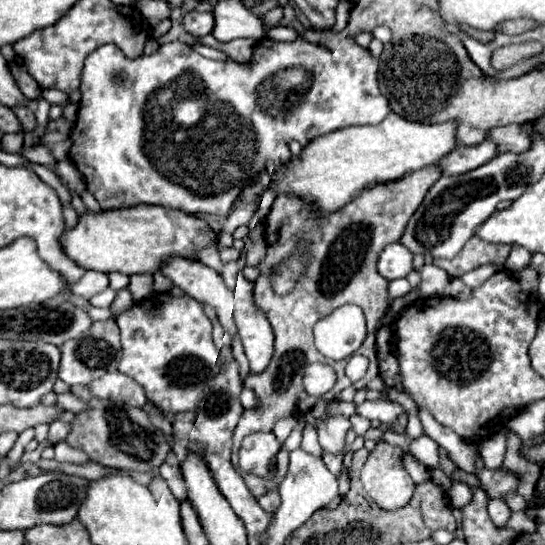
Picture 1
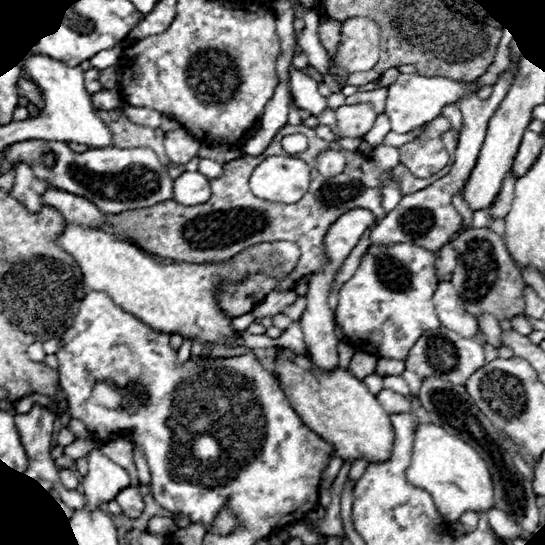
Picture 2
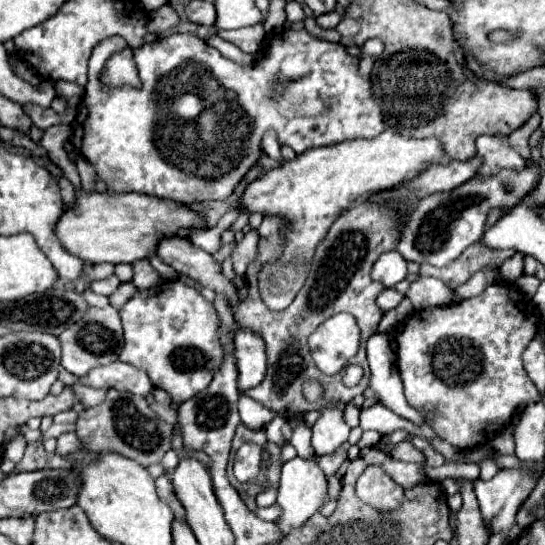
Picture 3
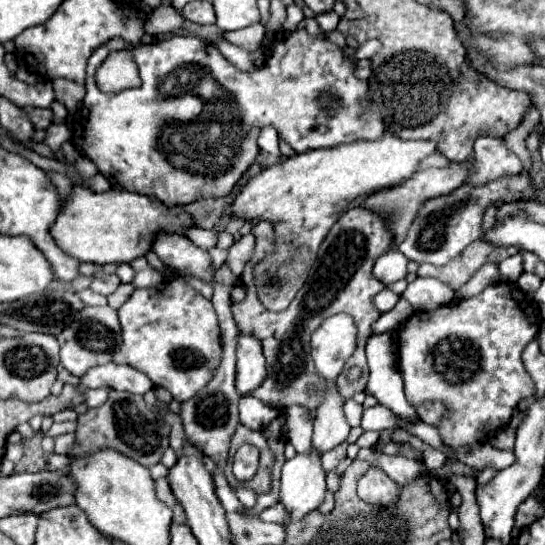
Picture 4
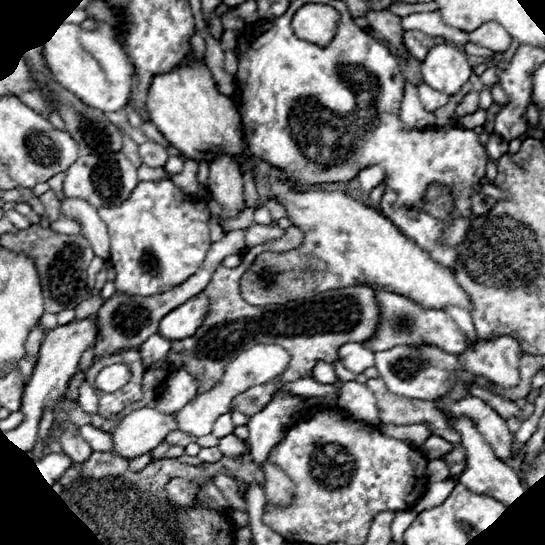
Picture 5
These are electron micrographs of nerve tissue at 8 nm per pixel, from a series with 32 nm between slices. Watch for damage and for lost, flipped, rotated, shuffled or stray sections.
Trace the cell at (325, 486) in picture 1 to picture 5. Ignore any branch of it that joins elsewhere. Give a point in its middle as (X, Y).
(142, 431)

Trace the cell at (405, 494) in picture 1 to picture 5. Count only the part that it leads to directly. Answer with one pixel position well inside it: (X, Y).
(183, 493)

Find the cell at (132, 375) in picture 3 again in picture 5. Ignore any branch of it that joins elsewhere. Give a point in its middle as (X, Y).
(94, 228)

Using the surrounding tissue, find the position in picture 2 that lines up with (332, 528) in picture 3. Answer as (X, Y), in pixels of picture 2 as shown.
(419, 55)

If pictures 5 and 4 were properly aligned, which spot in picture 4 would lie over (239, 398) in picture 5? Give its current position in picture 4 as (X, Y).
(344, 381)

